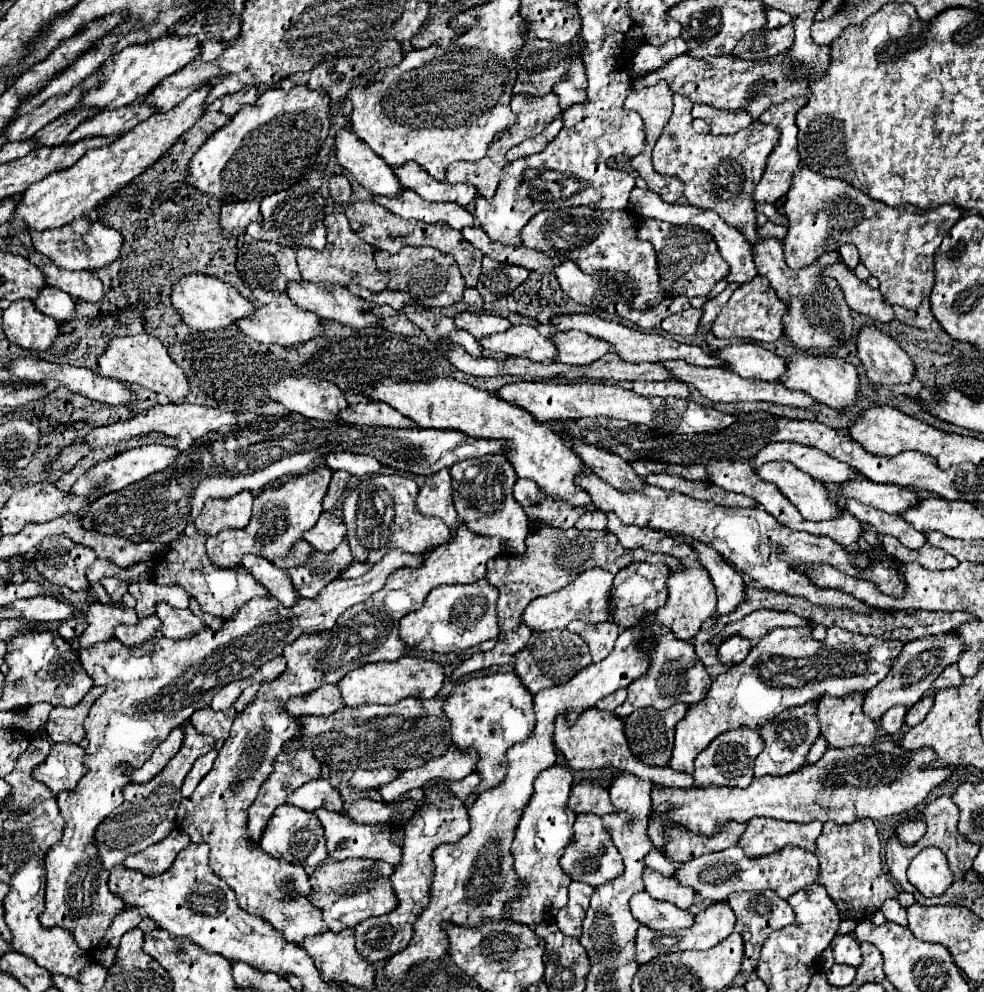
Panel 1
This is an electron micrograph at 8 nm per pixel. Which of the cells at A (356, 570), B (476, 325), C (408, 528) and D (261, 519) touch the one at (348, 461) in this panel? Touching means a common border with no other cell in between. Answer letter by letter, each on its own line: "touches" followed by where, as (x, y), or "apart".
A: apart
B: apart
C: touches (368, 475)
D: touches (328, 467)

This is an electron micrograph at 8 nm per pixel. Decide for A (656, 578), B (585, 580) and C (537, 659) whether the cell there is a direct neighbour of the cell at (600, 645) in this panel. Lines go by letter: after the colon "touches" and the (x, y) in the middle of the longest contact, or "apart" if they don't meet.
A: touches (616, 623)
B: touches (587, 622)
C: touches (583, 640)

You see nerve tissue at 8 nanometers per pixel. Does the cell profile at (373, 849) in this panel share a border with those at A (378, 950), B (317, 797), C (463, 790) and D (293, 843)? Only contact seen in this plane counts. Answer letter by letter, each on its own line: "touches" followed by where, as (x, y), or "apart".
A: touches (401, 856)
B: touches (328, 810)
C: apart
D: touches (323, 833)

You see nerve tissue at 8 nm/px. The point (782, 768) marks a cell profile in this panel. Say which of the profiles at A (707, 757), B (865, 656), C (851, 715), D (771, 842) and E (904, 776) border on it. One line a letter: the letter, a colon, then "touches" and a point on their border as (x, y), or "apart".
A: touches (758, 754)
B: touches (784, 710)
C: touches (818, 718)
D: apart
E: touches (778, 776)

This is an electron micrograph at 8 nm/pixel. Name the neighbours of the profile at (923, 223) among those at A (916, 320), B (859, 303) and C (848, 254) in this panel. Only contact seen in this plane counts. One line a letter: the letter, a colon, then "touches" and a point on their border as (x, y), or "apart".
A: touches (911, 308)
B: touches (884, 298)
C: touches (854, 247)

